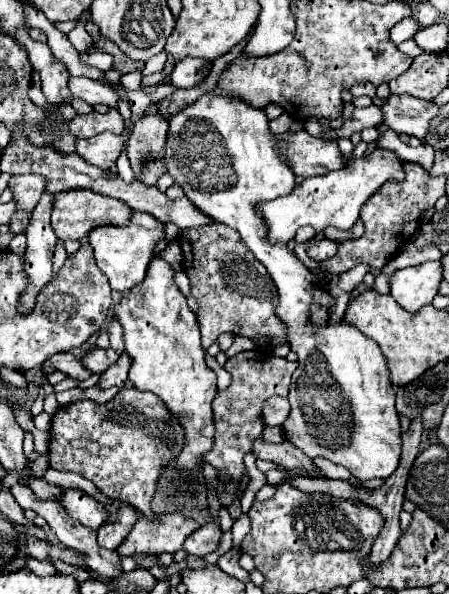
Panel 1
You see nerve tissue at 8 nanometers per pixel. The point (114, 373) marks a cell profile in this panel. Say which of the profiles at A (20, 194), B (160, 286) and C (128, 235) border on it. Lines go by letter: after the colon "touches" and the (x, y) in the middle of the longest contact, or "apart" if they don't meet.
A: apart
B: touches (131, 363)
C: apart

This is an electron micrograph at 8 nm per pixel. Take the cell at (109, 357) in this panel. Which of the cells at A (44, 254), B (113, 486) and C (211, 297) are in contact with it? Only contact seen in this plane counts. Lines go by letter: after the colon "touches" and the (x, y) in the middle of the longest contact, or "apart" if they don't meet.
A: apart
B: apart
C: apart

